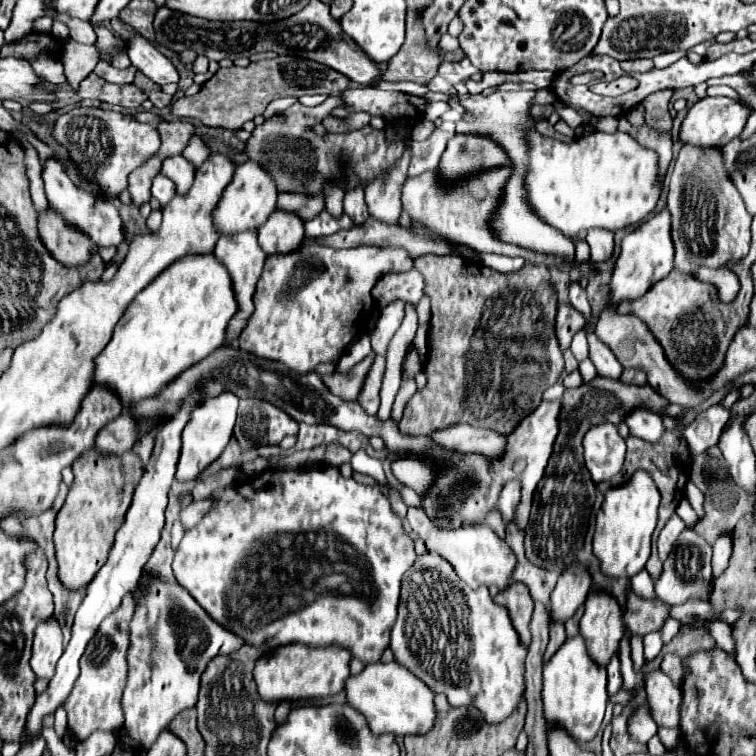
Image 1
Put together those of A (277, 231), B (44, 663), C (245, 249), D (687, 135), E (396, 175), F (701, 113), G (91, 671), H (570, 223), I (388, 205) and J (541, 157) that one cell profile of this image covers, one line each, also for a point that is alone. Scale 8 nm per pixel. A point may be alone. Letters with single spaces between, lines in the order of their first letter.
A
B
C
D F
E I
G
H J

